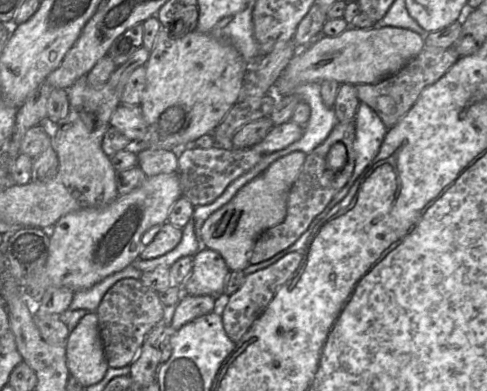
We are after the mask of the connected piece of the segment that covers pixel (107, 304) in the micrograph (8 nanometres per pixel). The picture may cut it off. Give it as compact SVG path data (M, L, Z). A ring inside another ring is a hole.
M127 278L116 282L104 295L96 310L99 332L109 367L130 366L136 359L146 336L163 321L165 307L158 293L139 279Z

